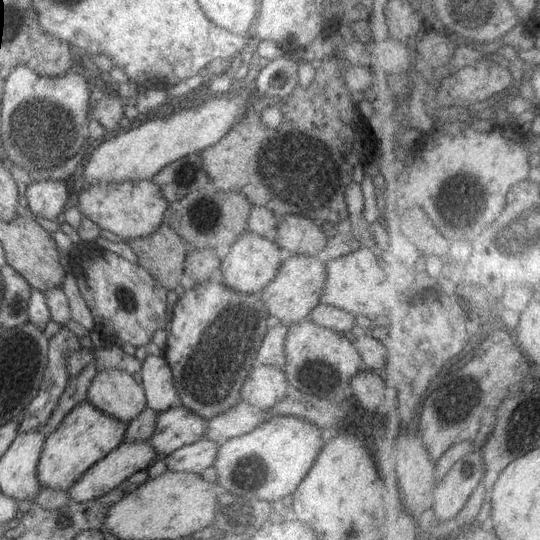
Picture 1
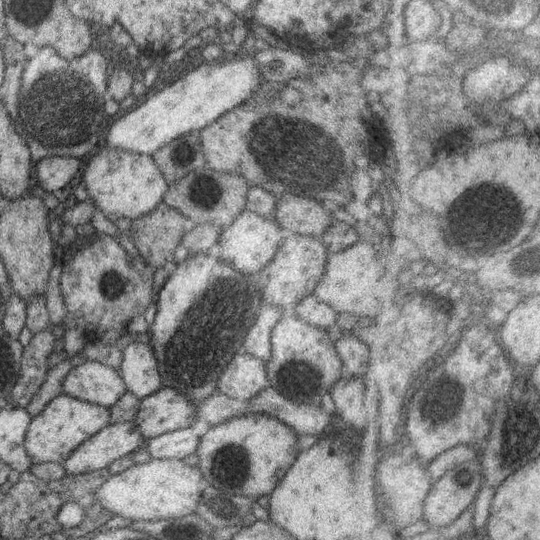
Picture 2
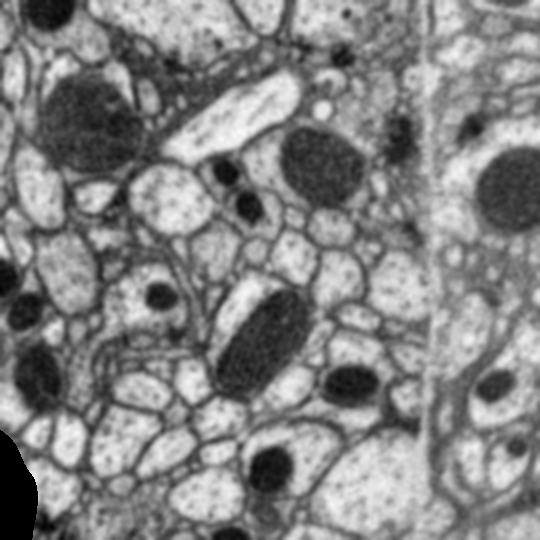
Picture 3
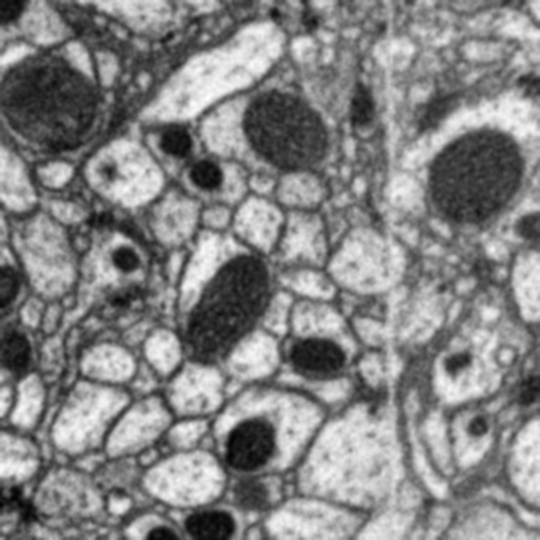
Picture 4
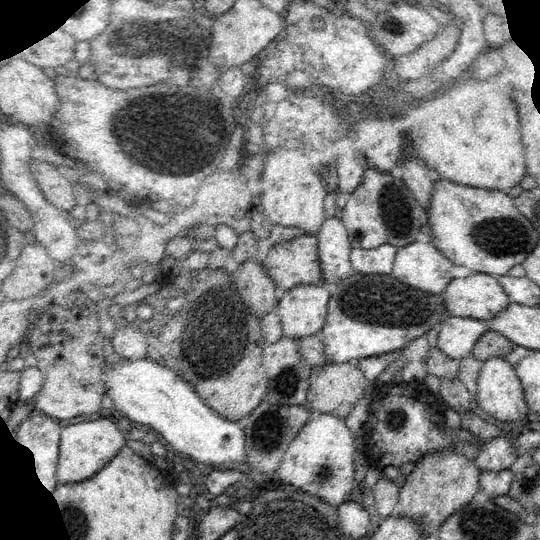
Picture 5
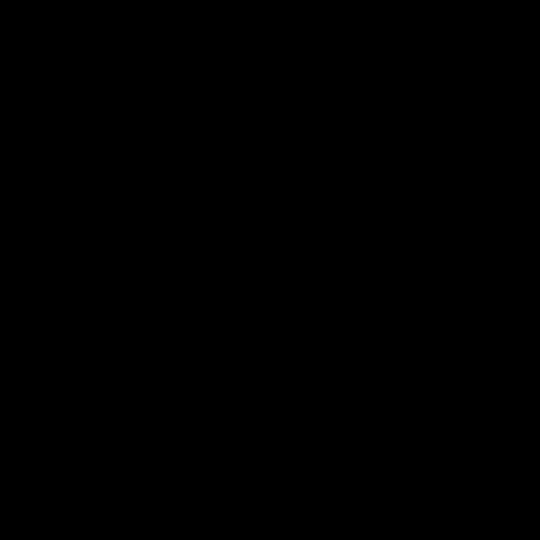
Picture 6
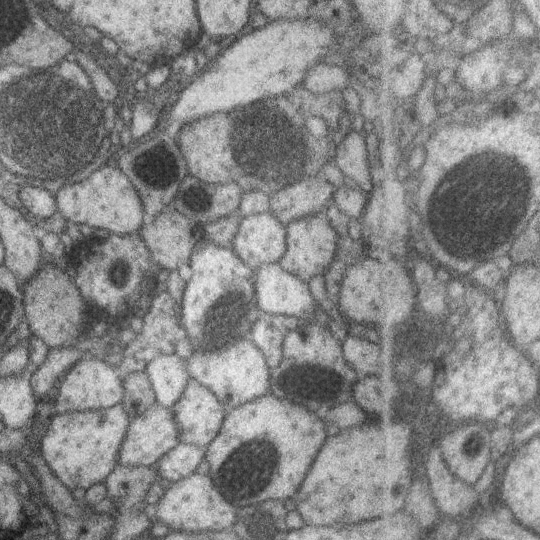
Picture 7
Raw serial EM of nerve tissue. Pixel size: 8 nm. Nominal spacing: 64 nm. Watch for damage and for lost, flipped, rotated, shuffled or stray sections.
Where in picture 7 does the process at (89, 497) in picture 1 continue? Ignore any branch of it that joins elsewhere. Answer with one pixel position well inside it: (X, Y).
(151, 436)

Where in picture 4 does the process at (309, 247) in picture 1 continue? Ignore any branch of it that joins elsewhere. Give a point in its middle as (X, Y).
(297, 190)

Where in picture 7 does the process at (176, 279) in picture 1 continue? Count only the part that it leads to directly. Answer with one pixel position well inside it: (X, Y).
(171, 239)

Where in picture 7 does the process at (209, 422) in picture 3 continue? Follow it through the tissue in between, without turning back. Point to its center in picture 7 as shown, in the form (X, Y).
(199, 414)

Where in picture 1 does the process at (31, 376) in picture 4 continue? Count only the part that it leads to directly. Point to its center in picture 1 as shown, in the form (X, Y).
(16, 474)

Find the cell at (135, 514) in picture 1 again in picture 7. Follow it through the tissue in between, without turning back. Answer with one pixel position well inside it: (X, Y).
(194, 505)

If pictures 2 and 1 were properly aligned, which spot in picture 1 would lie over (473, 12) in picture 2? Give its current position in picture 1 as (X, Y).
(449, 21)

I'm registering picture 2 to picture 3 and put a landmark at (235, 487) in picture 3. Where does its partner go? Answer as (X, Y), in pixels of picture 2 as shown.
(195, 480)

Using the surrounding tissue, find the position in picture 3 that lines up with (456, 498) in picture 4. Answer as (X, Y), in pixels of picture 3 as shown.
(493, 512)

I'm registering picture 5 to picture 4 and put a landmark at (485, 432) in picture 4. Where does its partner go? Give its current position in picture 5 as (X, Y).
(398, 16)

